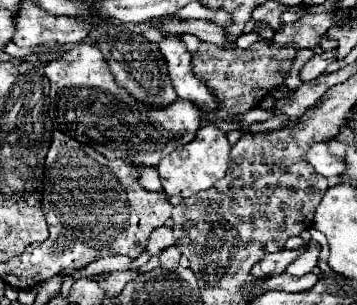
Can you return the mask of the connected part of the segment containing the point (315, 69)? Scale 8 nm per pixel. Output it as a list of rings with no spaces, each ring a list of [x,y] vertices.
[[[320,53],[312,55],[312,59],[310,59],[302,69],[300,69],[300,79],[302,79],[304,83],[308,83],[308,81],[316,79],[318,75],[322,75],[322,73],[324,73],[326,65],[330,65],[332,61],[336,61],[336,59],[326,59],[326,57],[324,57],[324,55],[320,55]]]

